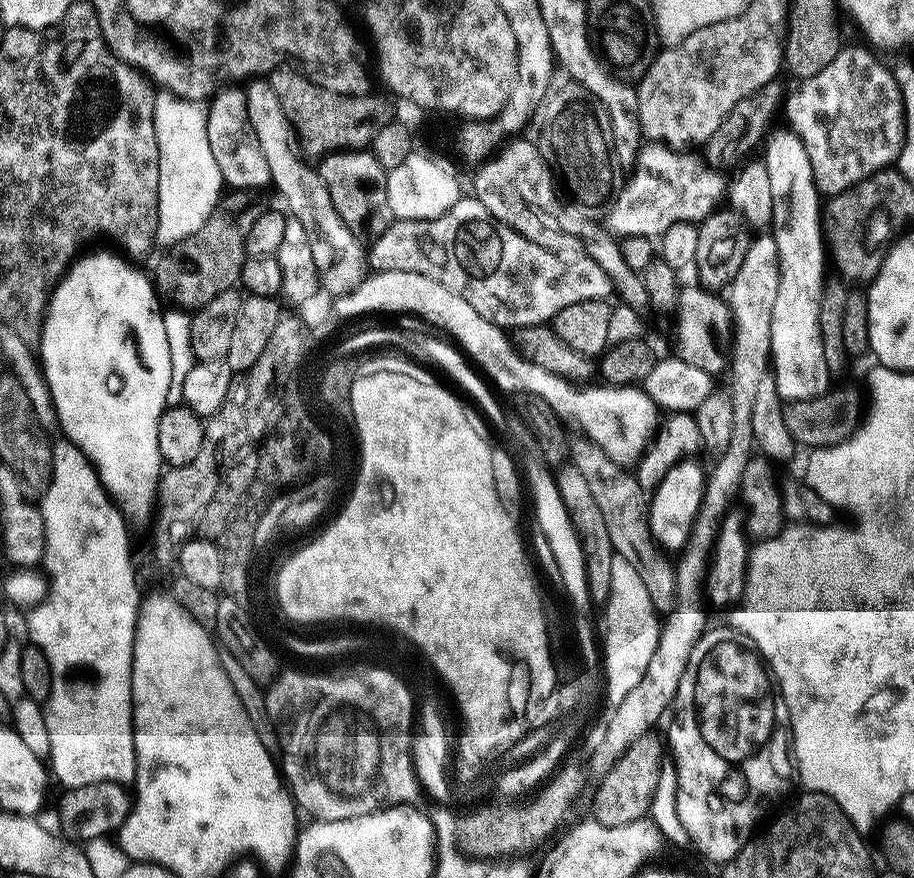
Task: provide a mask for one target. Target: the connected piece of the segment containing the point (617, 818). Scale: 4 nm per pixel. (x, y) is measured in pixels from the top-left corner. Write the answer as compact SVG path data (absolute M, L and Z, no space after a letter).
M656 734L639 736L638 739L616 759L616 765L599 781L600 789L596 792L596 812L594 812L594 819L602 826L610 826L611 828L614 826L626 826L635 820L645 819L645 817L649 815L652 807L652 799L658 790L660 774L665 771L665 768L666 744L664 752L664 744L656 737Z

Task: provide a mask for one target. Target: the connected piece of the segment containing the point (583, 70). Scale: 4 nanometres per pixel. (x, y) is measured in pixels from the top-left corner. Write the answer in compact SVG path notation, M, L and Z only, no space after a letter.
M564 36L564 40L556 40L552 45L555 63L559 67L561 64L588 91L585 93L599 101L601 106L610 114L612 139L614 144L620 148L620 153L614 156L615 163L618 165L621 160L624 160L624 163L619 167L624 170L631 169L637 163L637 152L640 151L642 145L640 116L636 113L638 110L637 89L625 84L611 71L604 72L603 66L605 67L605 65L591 39L582 40L580 36Z

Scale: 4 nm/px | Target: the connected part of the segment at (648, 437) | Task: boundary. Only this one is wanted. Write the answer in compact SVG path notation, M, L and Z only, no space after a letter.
M584 386L584 396L576 396L576 392L568 392L568 400L560 400L560 404L556 404L553 409L561 418L565 416L564 408L568 408L568 412L576 412L576 416L580 416L579 422L575 424L579 431L600 446L614 463L620 467L635 465L657 435L660 410L646 395L643 387L603 387Z

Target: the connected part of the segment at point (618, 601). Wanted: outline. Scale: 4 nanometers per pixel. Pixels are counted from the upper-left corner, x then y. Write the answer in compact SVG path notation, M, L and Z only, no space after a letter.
M616 558L610 567L609 594L604 609L604 646L602 642L602 672L606 677L606 688L616 692L617 697L627 694L642 682L642 674L646 674L646 666L650 666L650 658L654 658L654 650L658 646L658 638L662 627L654 602L646 590L643 576L621 558Z

